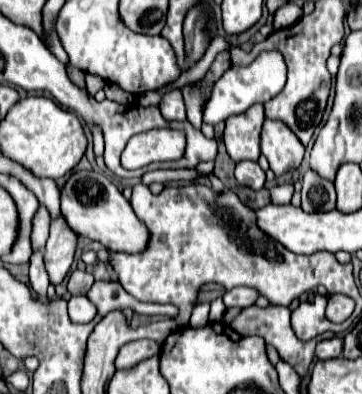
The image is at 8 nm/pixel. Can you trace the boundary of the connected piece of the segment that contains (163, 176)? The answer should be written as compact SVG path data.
M155 170L147 172L143 176L143 184L153 184L153 182L173 182L173 180L195 180L199 176L197 170Z

